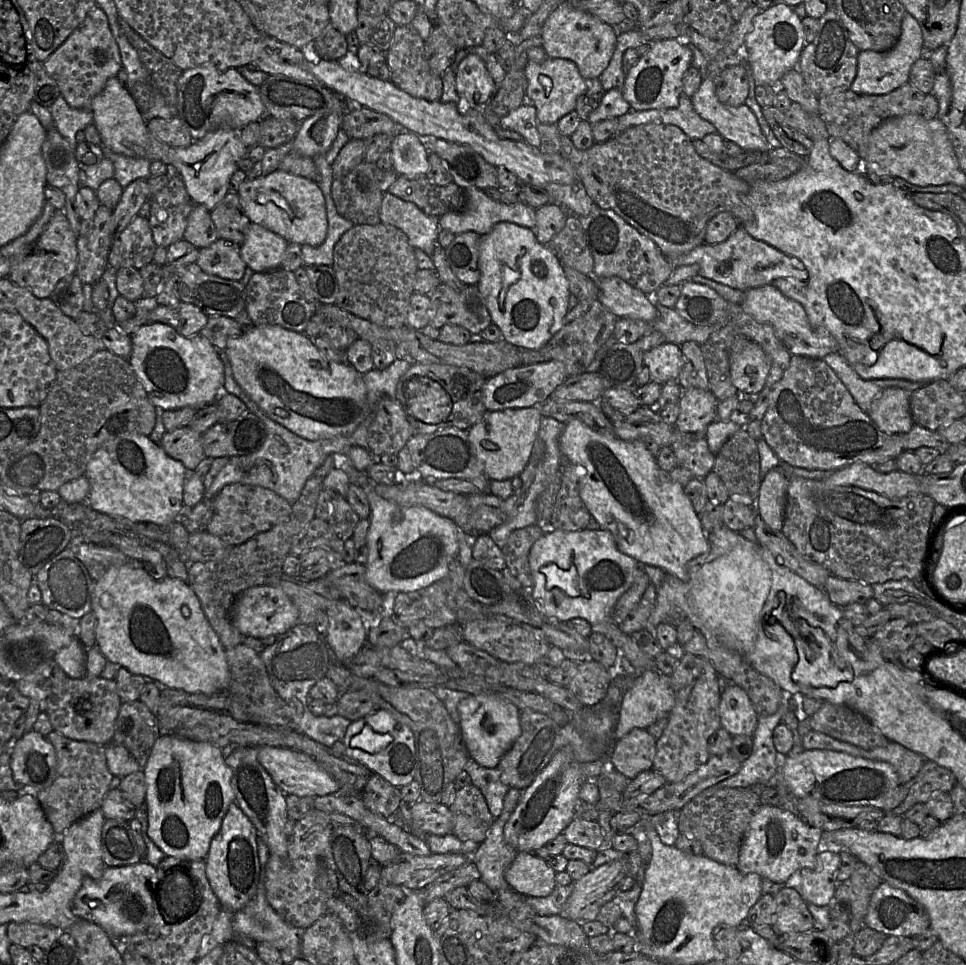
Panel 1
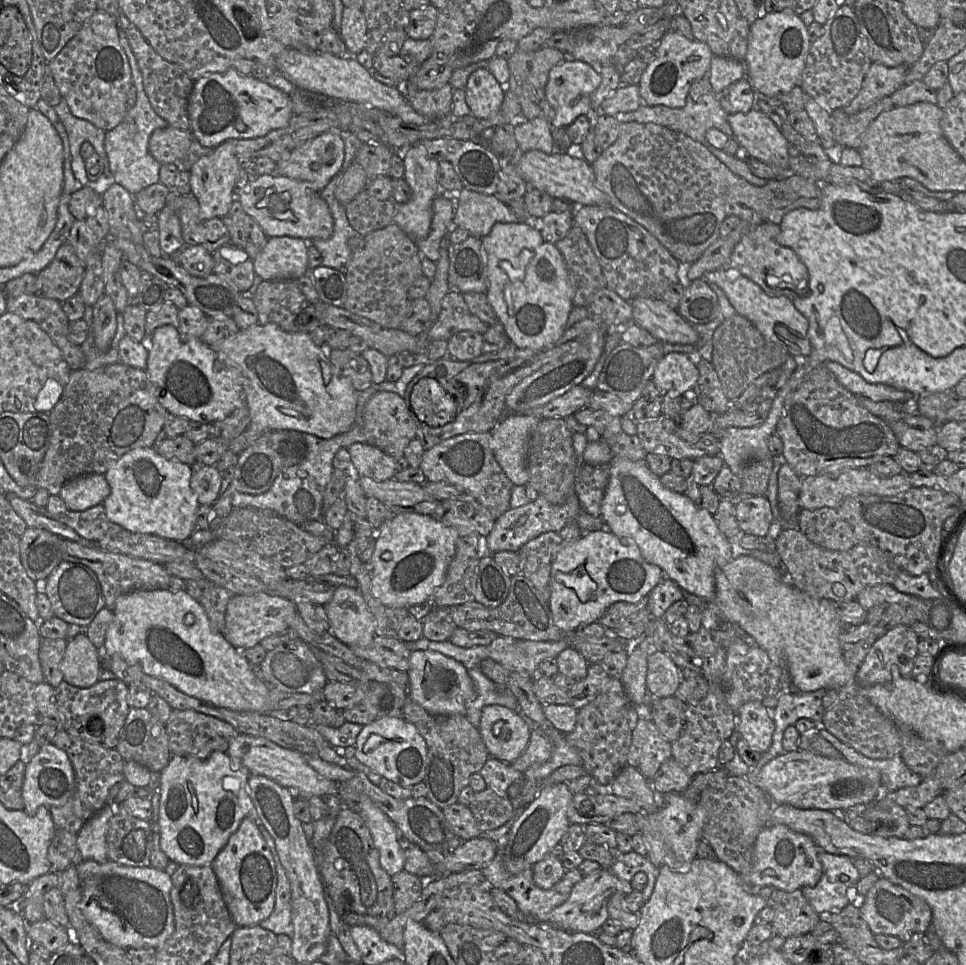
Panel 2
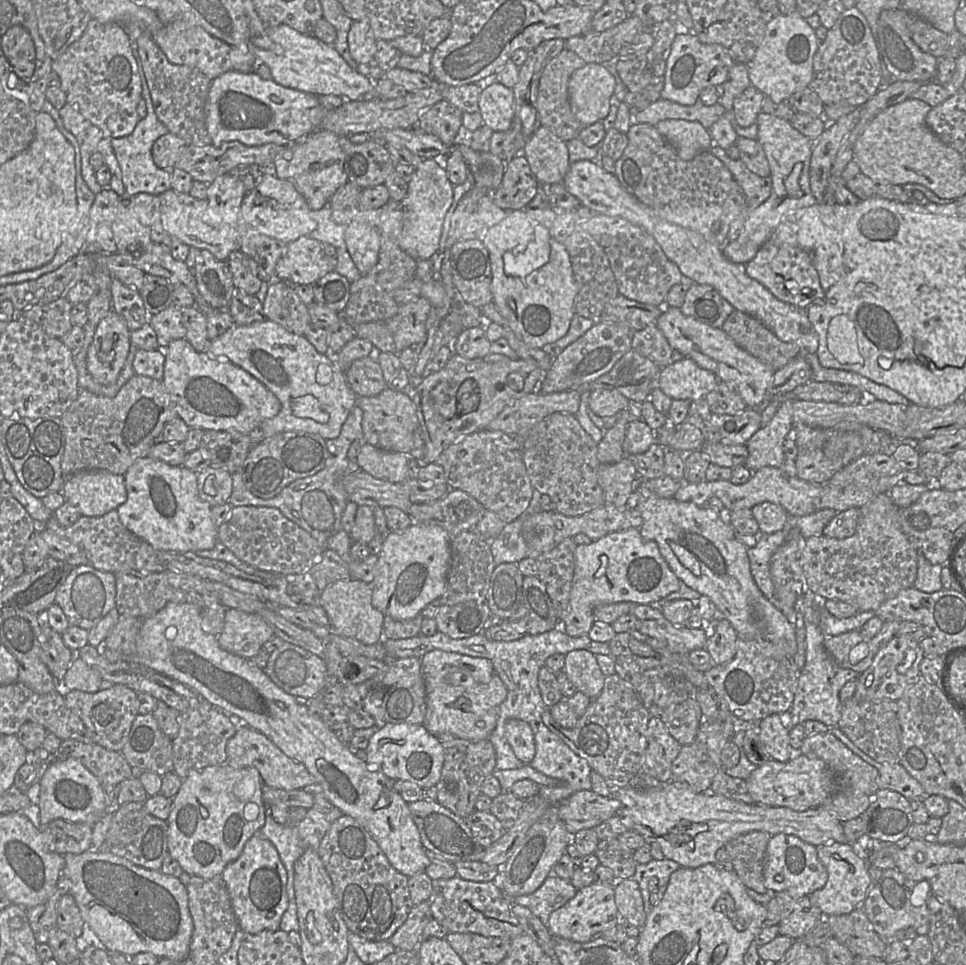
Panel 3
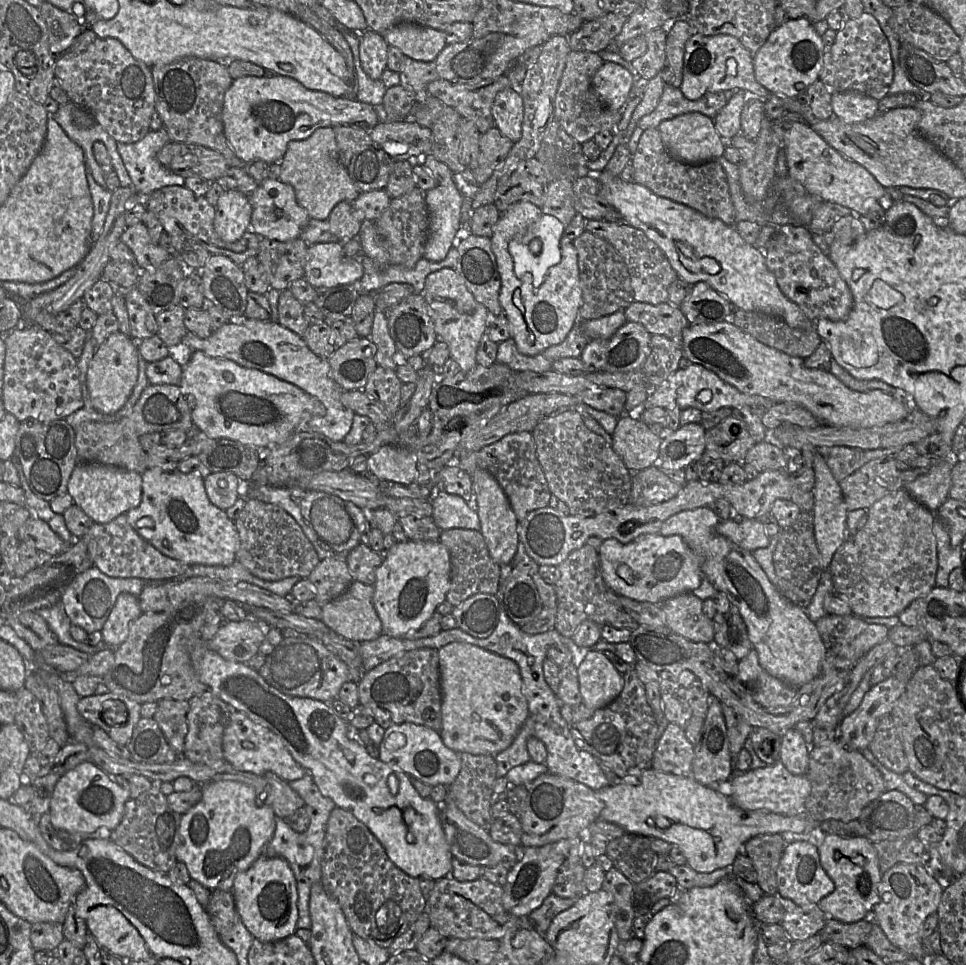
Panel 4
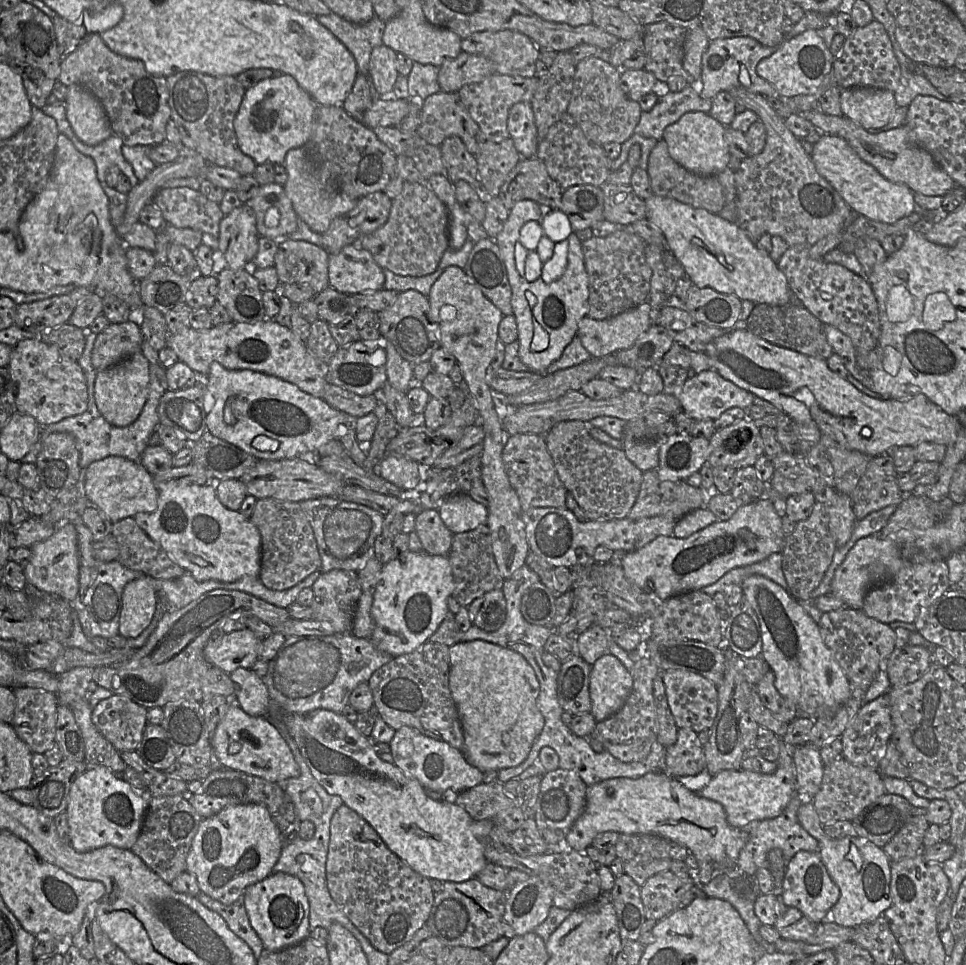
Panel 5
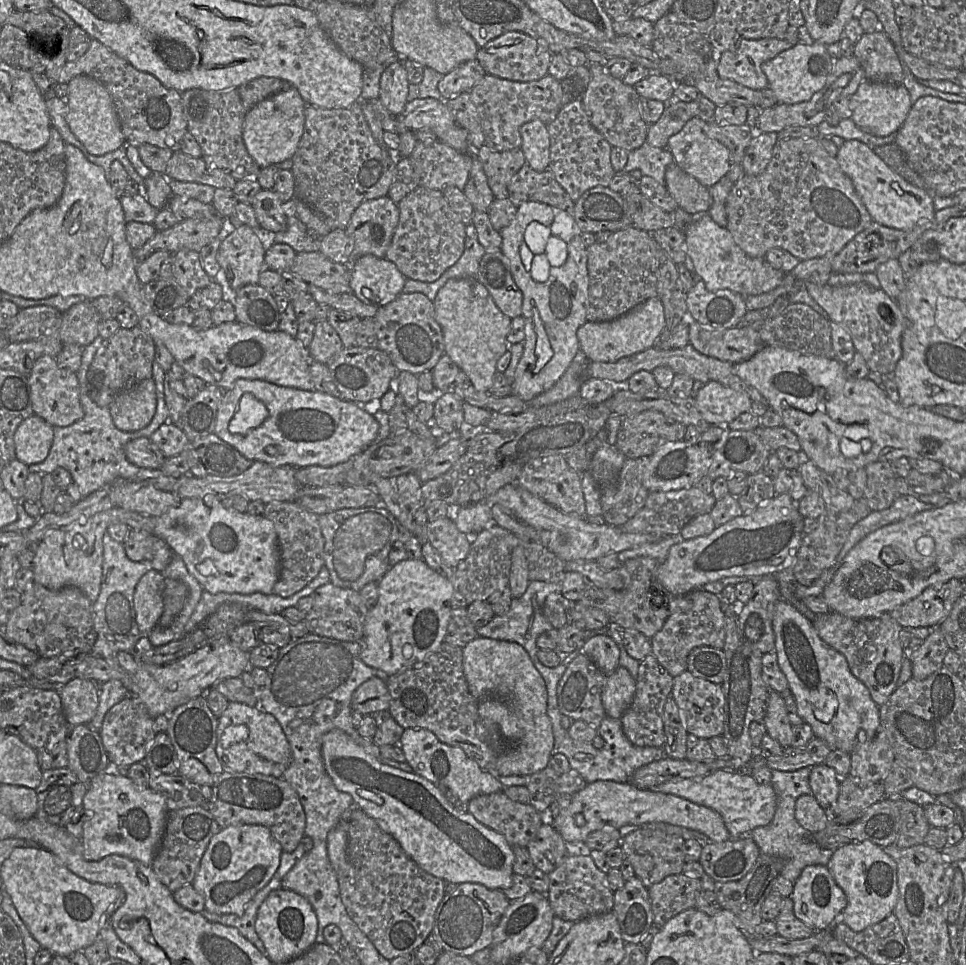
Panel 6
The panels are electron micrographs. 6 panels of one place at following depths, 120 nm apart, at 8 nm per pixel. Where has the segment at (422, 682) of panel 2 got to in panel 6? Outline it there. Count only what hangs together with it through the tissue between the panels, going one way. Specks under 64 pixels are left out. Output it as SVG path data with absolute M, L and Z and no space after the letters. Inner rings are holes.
M478 636L469 642L463 650L463 671L472 696L477 700L500 696L506 703L501 720L489 727L488 720L481 717L486 726L488 742L493 747L501 748L496 764L494 776L532 775L546 767L553 754L554 735L552 723L547 714L547 688L545 681L536 669L526 650L515 642L491 639Z

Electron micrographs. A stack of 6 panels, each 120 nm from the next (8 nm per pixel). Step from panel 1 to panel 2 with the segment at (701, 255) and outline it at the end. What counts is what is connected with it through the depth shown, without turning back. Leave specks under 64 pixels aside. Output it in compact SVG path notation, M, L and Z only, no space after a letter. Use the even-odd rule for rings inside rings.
M776 223L752 226L734 248L727 268L748 278L769 295L792 299L808 292L809 275L796 254L778 242L779 233L780 225Z

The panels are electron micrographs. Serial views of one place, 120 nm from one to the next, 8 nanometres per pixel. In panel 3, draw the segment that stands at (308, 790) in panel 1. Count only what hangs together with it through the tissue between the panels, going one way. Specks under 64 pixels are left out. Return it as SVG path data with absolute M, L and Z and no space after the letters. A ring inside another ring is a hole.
M237 721L237 731L227 743L227 763L236 768L256 769L264 785L281 790L303 789L316 784L307 768L287 756L263 733Z

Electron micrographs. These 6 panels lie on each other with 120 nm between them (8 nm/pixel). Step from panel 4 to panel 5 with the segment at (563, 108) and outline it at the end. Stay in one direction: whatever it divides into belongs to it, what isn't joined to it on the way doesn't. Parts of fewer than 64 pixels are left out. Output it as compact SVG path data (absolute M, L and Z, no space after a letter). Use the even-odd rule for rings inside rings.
M594 56L583 59L575 67L572 95L566 112L574 118L584 135L599 145L627 141L635 133L642 114L639 103L631 100L623 90L620 76L618 68Z

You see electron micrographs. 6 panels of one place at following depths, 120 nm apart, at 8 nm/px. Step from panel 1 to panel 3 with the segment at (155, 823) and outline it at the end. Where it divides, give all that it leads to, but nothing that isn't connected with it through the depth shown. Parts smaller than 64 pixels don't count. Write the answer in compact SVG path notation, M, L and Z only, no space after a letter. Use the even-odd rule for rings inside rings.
M229 763L192 770L183 778L179 791L172 798L172 809L166 821L169 826L169 855L179 862L184 872L211 879L221 876L225 867L240 856L246 842L260 831L266 821L263 786L256 769L236 768Z

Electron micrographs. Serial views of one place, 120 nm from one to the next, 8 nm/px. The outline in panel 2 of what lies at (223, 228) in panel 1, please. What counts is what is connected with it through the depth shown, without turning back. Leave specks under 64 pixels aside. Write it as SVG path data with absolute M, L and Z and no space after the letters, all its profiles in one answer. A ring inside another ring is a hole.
M237 199L233 201L228 213L222 217L222 221L228 229L230 241L244 250L252 260L265 247L269 237L257 222L244 212Z

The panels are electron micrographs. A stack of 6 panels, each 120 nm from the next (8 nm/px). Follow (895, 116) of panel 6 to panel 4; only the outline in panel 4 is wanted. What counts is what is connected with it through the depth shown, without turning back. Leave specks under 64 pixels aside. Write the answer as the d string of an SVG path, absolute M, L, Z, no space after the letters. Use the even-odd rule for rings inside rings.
M841 92L832 95L832 109L836 117L846 123L860 123L879 112L879 101L858 92Z

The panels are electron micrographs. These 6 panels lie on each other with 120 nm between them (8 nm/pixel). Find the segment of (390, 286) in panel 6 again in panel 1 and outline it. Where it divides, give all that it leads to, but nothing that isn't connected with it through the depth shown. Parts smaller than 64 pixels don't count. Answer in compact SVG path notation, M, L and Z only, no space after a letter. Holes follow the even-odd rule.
M250 223L240 255L254 272L265 272L281 268L288 242L281 236L255 223Z

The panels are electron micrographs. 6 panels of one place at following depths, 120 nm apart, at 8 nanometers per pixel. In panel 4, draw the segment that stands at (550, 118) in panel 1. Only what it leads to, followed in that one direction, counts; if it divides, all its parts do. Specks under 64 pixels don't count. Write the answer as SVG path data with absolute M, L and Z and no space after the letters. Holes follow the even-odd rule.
M605 62L593 75L592 88L608 108L620 110L629 100L634 81L625 67Z

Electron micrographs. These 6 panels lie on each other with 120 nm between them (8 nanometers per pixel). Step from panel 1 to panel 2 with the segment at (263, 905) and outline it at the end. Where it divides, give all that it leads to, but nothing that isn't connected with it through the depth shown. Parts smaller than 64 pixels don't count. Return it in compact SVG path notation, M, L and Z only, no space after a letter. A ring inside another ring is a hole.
M256 818L254 821L271 851L277 871L277 888L274 909L269 917L263 920L259 926L263 929L272 931L277 936L286 934L291 937L293 935L294 927L292 923L291 891L286 872L281 864L272 836L259 818Z

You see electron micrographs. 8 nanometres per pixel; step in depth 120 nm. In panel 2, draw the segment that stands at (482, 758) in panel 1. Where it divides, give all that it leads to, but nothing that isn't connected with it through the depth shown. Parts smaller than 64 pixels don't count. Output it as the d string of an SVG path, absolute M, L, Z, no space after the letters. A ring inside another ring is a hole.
M487 705L482 710L478 731L490 757L512 763L526 749L531 729L513 710L500 705Z

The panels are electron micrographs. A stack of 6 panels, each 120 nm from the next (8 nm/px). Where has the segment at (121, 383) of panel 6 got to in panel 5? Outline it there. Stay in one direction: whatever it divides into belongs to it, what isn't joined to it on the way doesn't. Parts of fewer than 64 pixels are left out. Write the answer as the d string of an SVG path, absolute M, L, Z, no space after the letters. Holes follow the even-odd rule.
M134 320L110 323L96 335L91 356L93 367L98 372L140 353L143 342L140 326Z

